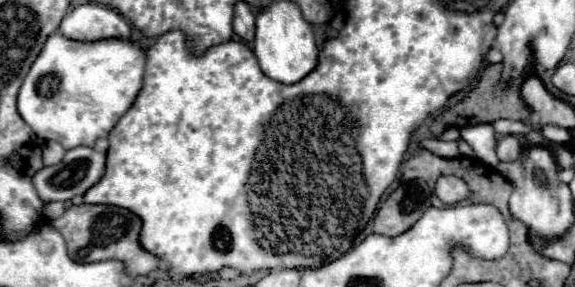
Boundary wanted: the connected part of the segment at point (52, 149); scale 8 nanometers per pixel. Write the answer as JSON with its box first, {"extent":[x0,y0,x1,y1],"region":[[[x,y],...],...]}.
{"extent":[42,141,66,165],"region":[[[46,141],[44,149],[42,149],[42,159],[44,159],[44,165],[54,165],[54,163],[60,163],[64,153],[66,153],[66,149],[64,149],[58,141]]]}

